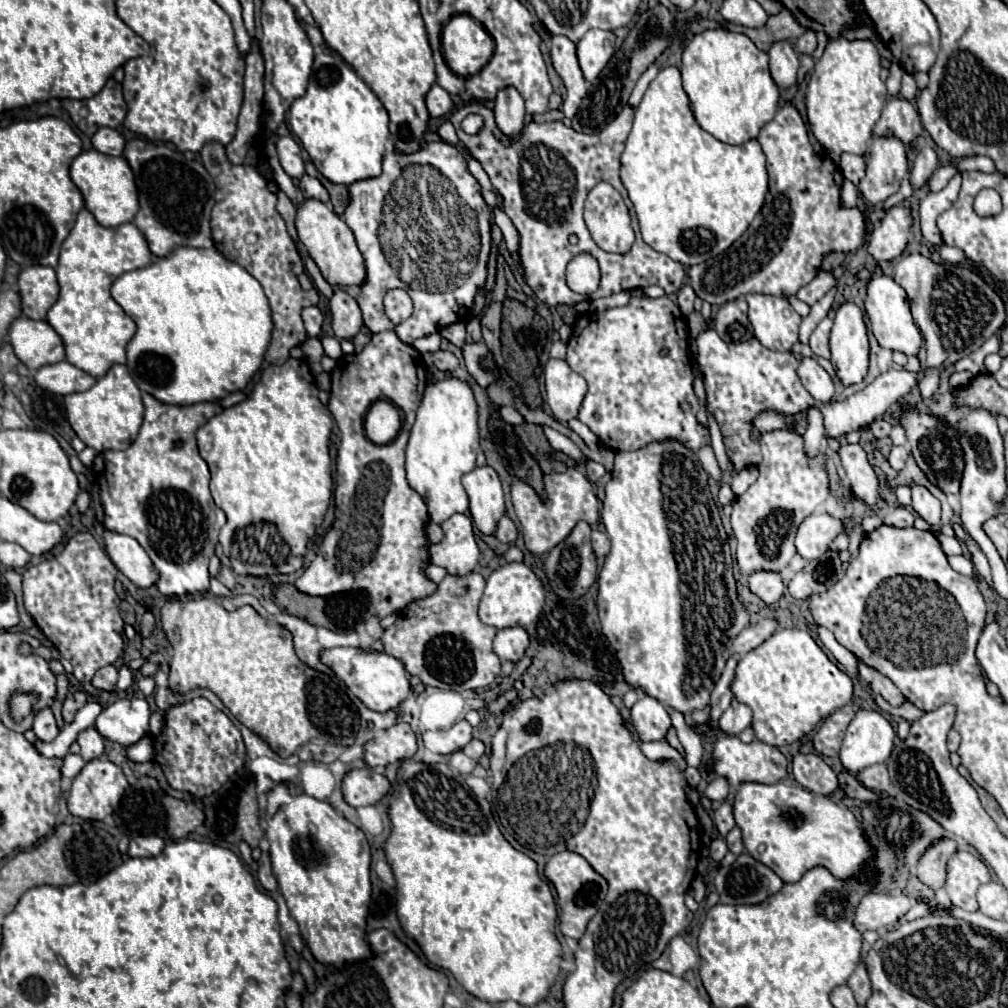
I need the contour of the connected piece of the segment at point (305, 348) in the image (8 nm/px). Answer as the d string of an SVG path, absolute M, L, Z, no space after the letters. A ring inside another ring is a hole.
M308 338L302 344L302 352L304 352L304 358L308 362L320 362L320 358L324 356L324 350L322 350L322 344L318 338Z

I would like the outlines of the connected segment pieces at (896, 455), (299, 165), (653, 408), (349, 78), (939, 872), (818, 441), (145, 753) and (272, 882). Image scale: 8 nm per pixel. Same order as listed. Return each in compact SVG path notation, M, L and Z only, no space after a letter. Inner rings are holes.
M892 448L892 452L890 452L890 456L888 456L888 462L890 462L890 466L898 472L898 470L902 470L904 468L904 462L906 462L906 458L908 458L908 454L906 454L906 450L904 448Z
M282 136L276 142L276 150L278 150L278 158L282 168L286 170L286 174L290 178L302 178L304 176L304 162L300 156L300 146L292 136Z
M666 296L656 298L656 300L654 300L654 298L632 298L628 306L612 308L612 310L606 310L606 312L602 312L602 314L592 314L592 316L586 314L586 316L582 316L582 318L576 322L576 326L574 326L574 338L576 338L576 348L574 348L574 352L568 352L566 362L568 362L568 366L570 366L574 372L578 372L580 376L584 376L584 380L588 382L588 394L586 394L586 398L584 398L584 402L582 402L578 420L584 422L584 424L598 436L598 440L600 440L604 446L612 448L615 452L620 450L636 450L636 448L640 448L640 446L646 446L648 442L656 442L656 440L664 440L664 438L680 438L680 442L684 442L684 444L686 444L688 448L692 448L692 450L698 450L698 448L710 444L710 434L708 434L708 430L696 422L698 400L696 400L694 390L692 390L692 380L694 380L694 376L692 376L692 361L689 360L688 355L689 339L688 336L686 336L686 324L684 324L684 318L682 318L682 322L680 322L680 310L678 310L678 306L676 306L670 298L666 298ZM664 348L668 350L666 356L660 354Z
M320 52L314 56L314 68L308 90L302 98L294 100L288 122L292 134L302 142L318 172L324 178L328 178L332 184L350 186L358 180L376 178L382 174L382 156L391 144L388 112L378 100L378 96L370 90L370 86L338 54Z
M942 838L940 842L932 844L924 852L924 858L920 858L916 868L916 876L920 878L920 882L930 886L934 892L940 890L946 882L946 862L954 852L956 842L952 838Z
M812 404L806 408L806 420L808 420L808 426L804 432L804 442L808 446L808 454L816 454L816 450L822 448L822 440L826 434L824 416L822 416L818 404Z
M142 738L140 742L136 742L136 746L128 748L128 758L132 762L148 762L152 760L152 756L154 756L154 748L150 738Z
M262 852L260 860L258 860L258 880L264 886L264 890L268 890L268 892L276 890L276 886L278 886L276 878L272 874L272 868L270 868L270 854L268 852Z

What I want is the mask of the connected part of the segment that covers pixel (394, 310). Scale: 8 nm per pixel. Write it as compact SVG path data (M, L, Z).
M390 290L384 298L384 308L392 322L402 322L412 314L412 300L406 290Z

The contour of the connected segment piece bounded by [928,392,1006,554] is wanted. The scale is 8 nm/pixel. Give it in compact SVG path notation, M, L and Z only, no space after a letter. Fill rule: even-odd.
M946 392L940 394L938 400L934 400L928 410L936 414L938 418L944 418L948 424L952 424L958 430L960 444L964 448L964 476L962 476L962 488L960 488L960 504L962 504L962 526L964 530L980 544L980 548L988 552L996 552L994 546L990 546L982 532L982 524L1004 512L1004 498L1006 498L1006 464L1004 464L1004 446L1002 436L996 426L996 418L990 416L986 410L968 410L954 406L954 394Z

